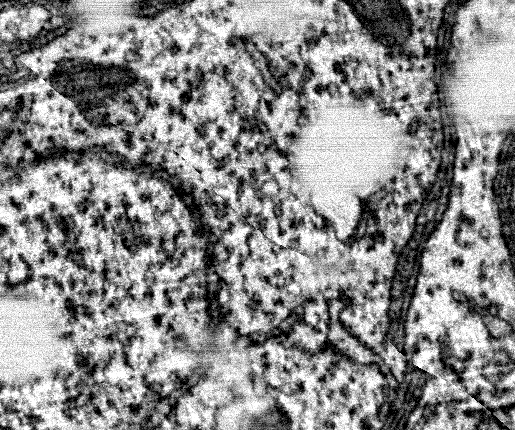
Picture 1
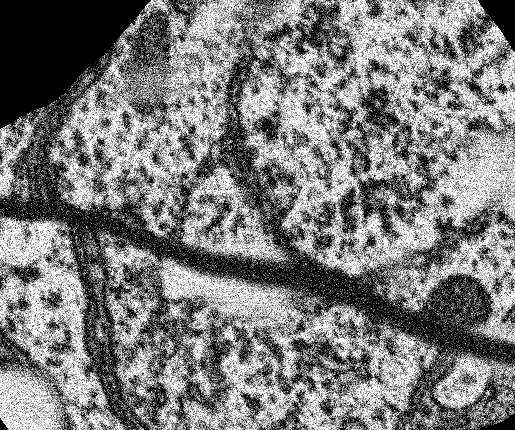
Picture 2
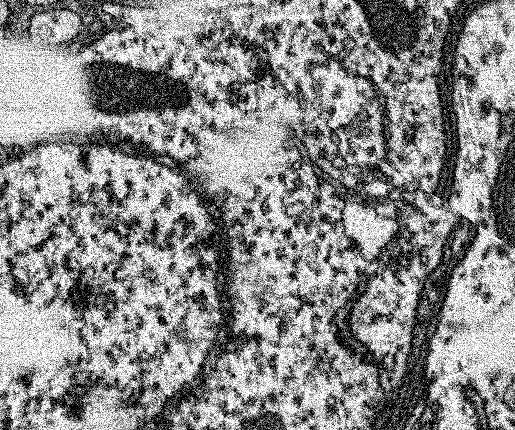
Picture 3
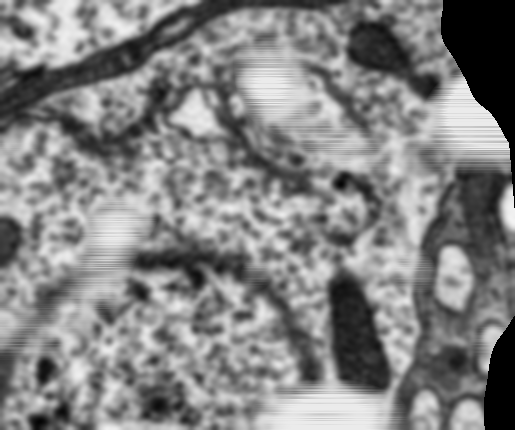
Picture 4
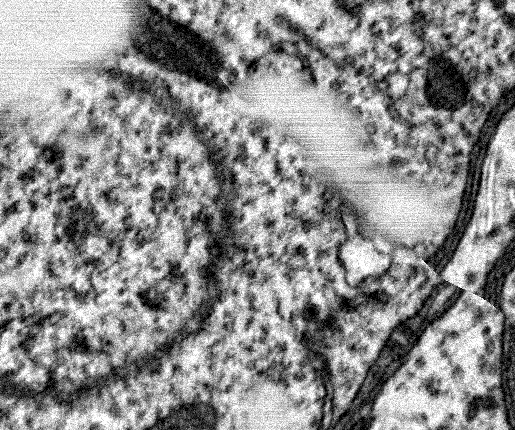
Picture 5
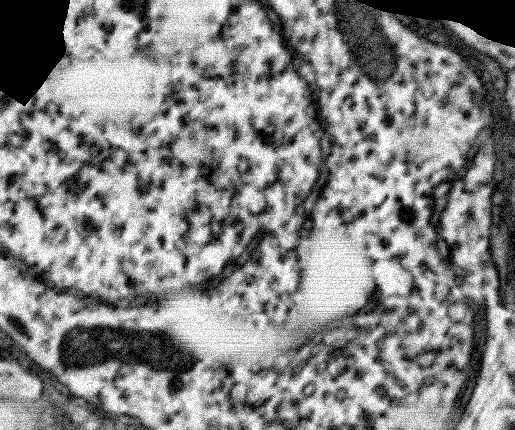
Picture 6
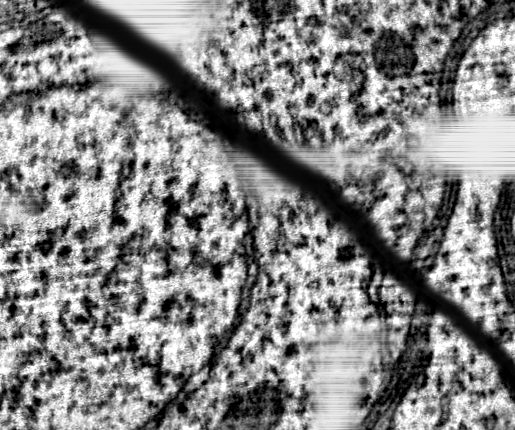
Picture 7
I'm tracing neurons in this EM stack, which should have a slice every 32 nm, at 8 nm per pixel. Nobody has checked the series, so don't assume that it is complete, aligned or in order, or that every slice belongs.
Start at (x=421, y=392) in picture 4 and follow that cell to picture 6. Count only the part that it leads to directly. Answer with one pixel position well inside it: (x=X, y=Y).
(x=8, y=378)

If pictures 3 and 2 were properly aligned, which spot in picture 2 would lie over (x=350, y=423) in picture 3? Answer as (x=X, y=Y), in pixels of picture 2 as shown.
(x=76, y=155)

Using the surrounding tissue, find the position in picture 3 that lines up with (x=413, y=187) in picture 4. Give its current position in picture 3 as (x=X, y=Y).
(x=250, y=0)

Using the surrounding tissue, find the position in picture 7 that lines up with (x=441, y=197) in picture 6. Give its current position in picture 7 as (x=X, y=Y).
(x=370, y=283)

